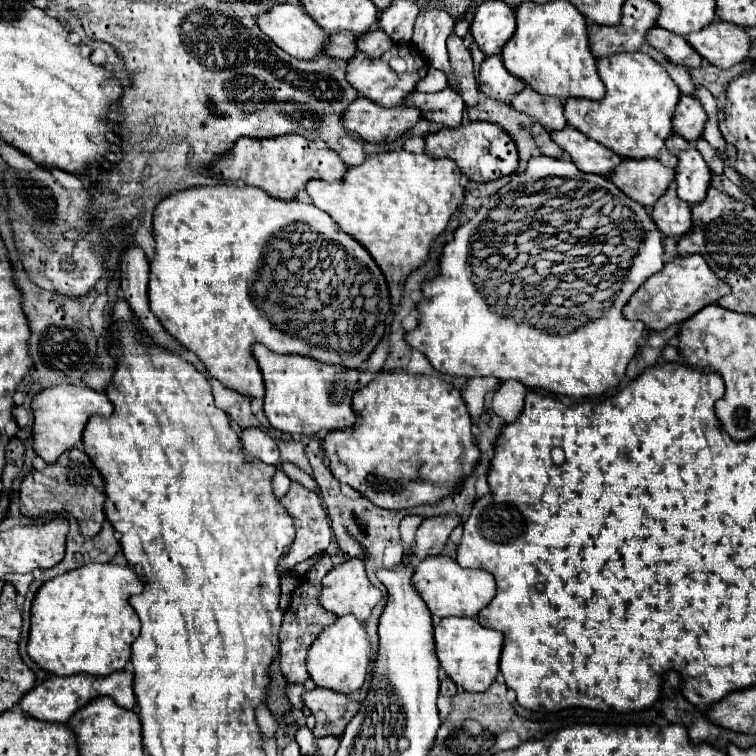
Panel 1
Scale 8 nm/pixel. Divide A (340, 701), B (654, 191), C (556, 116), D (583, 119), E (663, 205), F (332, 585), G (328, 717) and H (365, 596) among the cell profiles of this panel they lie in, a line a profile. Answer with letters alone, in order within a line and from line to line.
A G
B
C
D
E
F H

